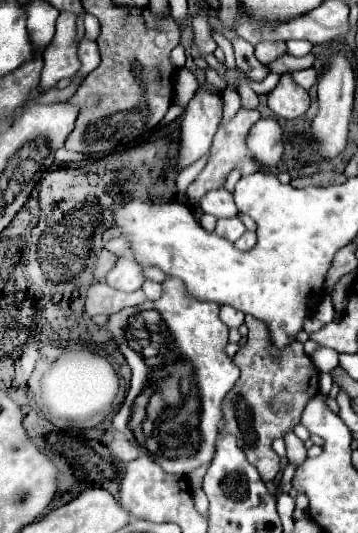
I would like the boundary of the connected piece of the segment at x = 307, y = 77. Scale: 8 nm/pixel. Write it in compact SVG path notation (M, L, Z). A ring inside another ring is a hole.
M309 68L309 70L297 70L297 72L291 72L291 76L293 76L293 80L295 80L299 86L303 86L305 90L309 90L309 88L315 84L315 80L317 80L315 68Z

